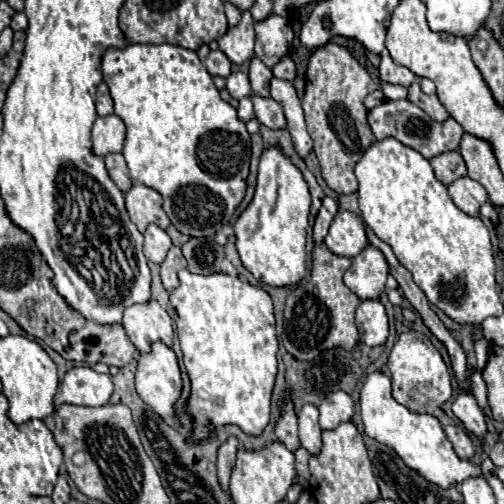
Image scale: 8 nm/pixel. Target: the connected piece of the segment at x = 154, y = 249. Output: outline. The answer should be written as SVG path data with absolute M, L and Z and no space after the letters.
M150 224L144 232L144 256L150 262L160 264L168 252L168 248L172 246L170 236L156 224Z

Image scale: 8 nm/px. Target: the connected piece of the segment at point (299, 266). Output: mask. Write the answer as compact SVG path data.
M278 148L262 152L254 200L234 224L236 248L244 268L262 284L290 286L306 274L306 234L310 214L310 192L302 172Z

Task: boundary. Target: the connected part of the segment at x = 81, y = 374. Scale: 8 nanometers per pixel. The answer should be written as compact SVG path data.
M90 366L72 368L62 380L62 392L54 398L56 408L60 404L78 406L104 406L114 392L110 374L98 374Z

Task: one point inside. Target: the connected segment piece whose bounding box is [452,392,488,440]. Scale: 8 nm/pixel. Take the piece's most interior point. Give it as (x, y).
(465, 408)

